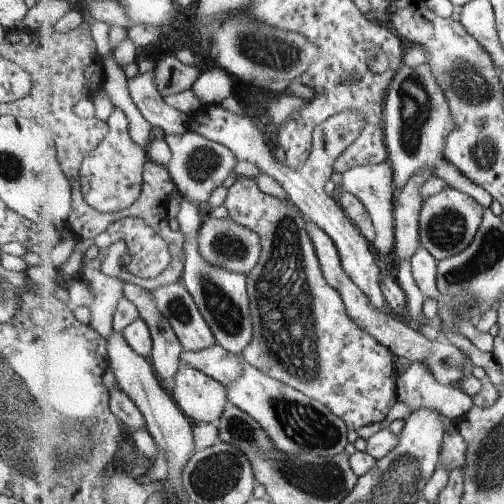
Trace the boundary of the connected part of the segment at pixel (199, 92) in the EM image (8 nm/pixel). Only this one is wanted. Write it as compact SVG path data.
M217 67L204 72L192 89L204 105L219 105L233 95L233 82L225 69Z

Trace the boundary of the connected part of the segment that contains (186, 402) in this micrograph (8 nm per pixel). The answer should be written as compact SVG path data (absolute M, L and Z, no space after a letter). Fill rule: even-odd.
M181 363L171 392L193 423L219 420L230 400L224 384L187 363Z

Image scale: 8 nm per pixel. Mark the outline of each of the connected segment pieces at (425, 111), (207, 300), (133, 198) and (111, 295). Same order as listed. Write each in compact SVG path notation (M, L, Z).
M428 60L419 66L406 61L393 77L385 103L385 132L389 145L389 161L394 172L395 191L400 192L417 171L429 169L434 176L445 179L451 188L472 196L488 209L493 204L493 195L467 178L444 157L447 135L455 126L446 96Z
M183 197L182 209L177 219L185 238L185 266L182 281L192 293L205 320L212 326L217 344L239 356L247 350L249 343L252 343L254 333L248 295L248 275L218 267L205 260L200 249L200 232L204 222L199 214L197 202Z
M115 107L107 121L110 126L107 138L84 160L80 170L87 202L105 214L125 210L137 202L144 190L144 164L149 159L147 148L133 140L129 117L122 108Z
M102 257L87 260L82 265L81 275L90 283L92 292L91 320L89 324L101 333L102 337L110 339L114 333L113 314L122 301L121 287L123 280L103 274L101 270Z

